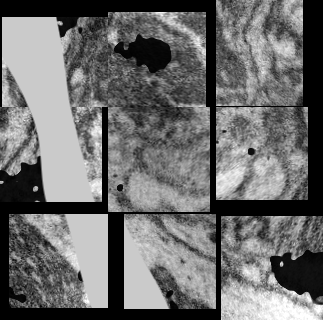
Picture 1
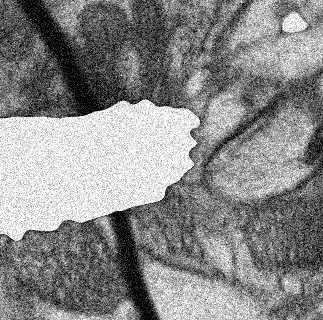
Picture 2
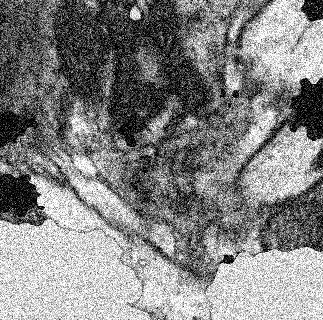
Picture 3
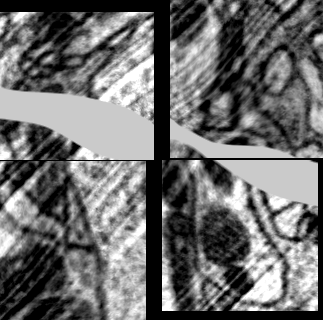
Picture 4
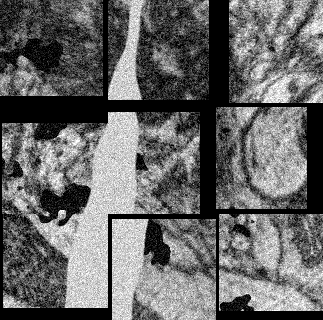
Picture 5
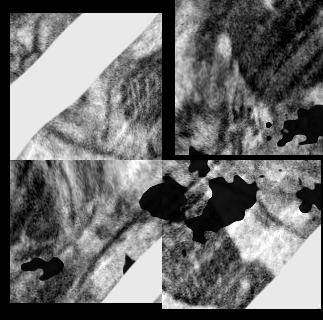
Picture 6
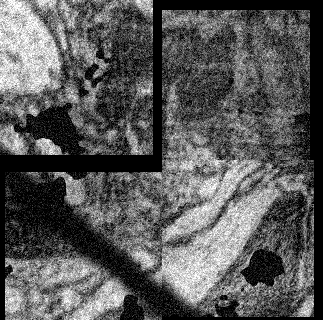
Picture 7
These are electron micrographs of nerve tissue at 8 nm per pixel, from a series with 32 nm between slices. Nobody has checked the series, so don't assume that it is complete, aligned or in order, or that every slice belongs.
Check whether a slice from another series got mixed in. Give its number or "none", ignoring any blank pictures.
4

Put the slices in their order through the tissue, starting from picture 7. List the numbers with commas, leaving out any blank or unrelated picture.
7, 3, 2, 5, 6, 1

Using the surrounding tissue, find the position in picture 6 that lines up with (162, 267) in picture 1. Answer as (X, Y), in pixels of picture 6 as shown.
(259, 258)

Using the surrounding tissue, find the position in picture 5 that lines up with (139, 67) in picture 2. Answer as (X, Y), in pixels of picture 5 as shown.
(170, 62)

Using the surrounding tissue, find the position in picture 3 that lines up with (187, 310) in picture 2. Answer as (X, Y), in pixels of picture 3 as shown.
(182, 308)

